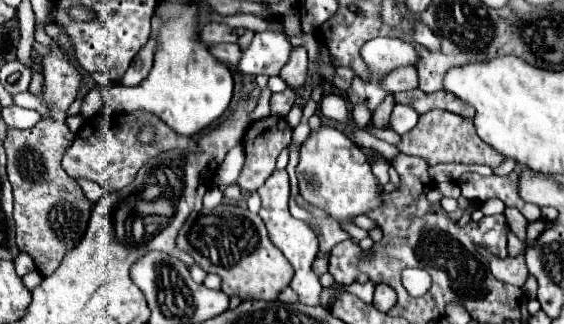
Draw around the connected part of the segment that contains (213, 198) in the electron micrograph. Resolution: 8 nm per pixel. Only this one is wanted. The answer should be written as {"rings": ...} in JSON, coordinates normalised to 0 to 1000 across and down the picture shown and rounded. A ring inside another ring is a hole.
{"rings":[[[378,574],[378,580],[363,599],[363,611],[360,611],[360,636],[363,636],[363,642],[381,642],[381,636],[392,630],[392,617],[395,617],[392,586],[388,586],[385,574]]]}

